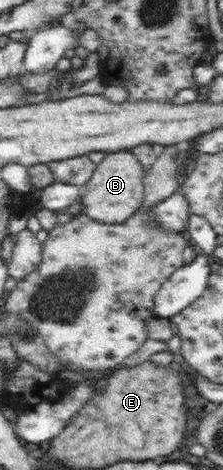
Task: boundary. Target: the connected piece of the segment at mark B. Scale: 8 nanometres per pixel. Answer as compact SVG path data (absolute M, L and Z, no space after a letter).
M132 150L106 153L96 165L93 176L82 185L80 196L81 214L89 219L105 224L121 224L143 204L144 176L146 170L141 166Z

